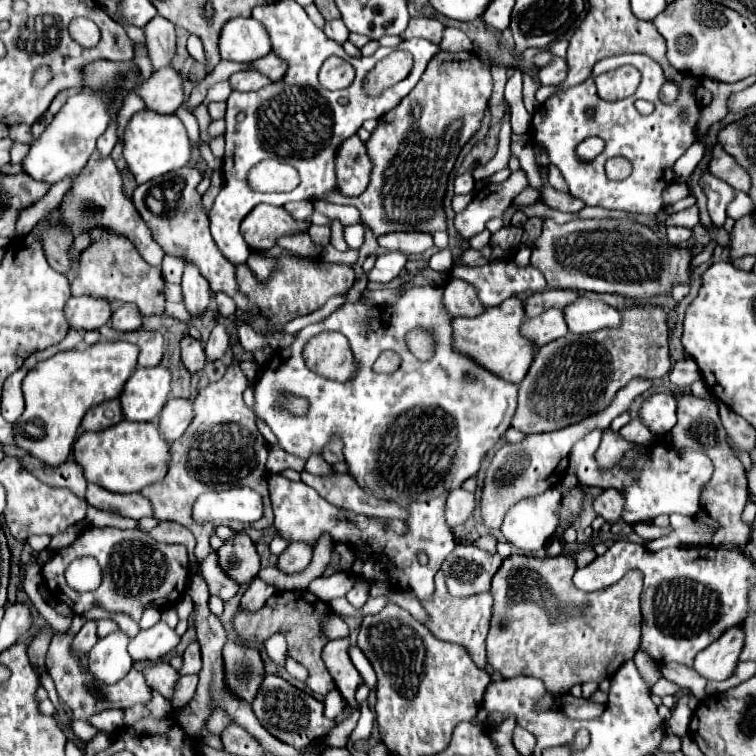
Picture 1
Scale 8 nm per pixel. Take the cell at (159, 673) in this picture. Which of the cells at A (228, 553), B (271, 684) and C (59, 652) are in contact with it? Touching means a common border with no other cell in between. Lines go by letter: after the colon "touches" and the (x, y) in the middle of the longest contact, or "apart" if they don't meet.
A: apart
B: apart
C: touches (145, 681)

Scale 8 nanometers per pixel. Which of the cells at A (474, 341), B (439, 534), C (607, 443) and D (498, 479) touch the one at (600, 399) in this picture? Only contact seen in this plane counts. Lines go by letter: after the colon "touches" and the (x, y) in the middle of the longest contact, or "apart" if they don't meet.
A: touches (531, 365)
B: touches (516, 404)
C: apart
D: touches (594, 412)

